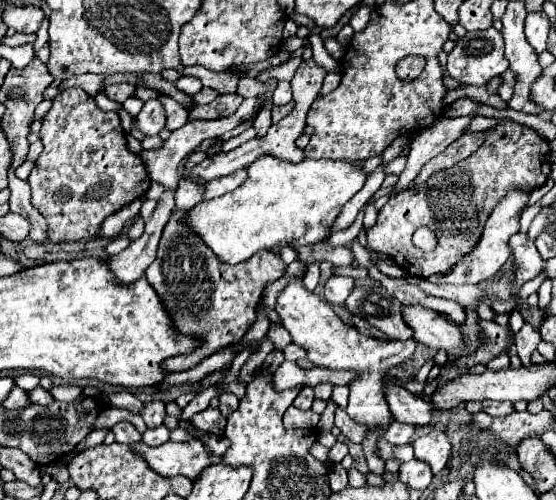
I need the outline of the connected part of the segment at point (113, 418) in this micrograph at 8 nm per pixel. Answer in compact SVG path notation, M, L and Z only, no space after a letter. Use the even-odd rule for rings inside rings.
M107 407L107 409L99 415L99 419L97 419L97 427L99 427L99 429L101 429L101 427L113 427L113 425L117 425L119 421L129 421L129 423L133 423L139 433L145 431L145 421L141 419L141 415L135 415L135 413L131 413L131 411L117 409L117 407Z

